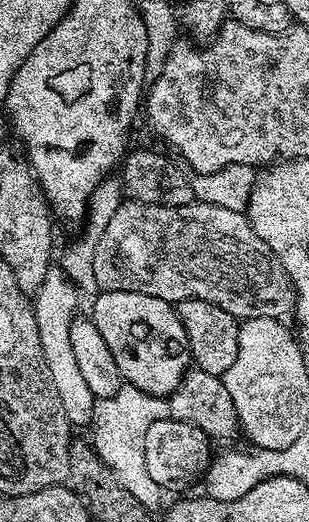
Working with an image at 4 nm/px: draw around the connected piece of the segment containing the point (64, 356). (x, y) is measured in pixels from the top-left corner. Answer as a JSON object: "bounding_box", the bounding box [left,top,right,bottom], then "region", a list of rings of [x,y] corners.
{"bounding_box":[34,179,122,427],"region":[[[105,179],[88,200],[86,220],[82,225],[84,234],[81,235],[80,242],[77,245],[66,246],[61,257],[59,254],[58,265],[64,268],[65,274],[59,267],[49,269],[42,287],[34,294],[38,339],[42,343],[42,355],[46,355],[46,367],[50,367],[50,375],[54,378],[54,388],[58,391],[58,400],[62,402],[62,407],[66,411],[66,419],[73,427],[91,426],[94,407],[98,399],[92,394],[90,387],[86,387],[82,375],[78,372],[74,350],[70,348],[70,327],[78,316],[76,289],[72,286],[72,281],[84,293],[92,295],[97,292],[94,279],[94,247],[102,231],[106,231],[106,223],[110,223],[114,211],[118,211],[122,203],[121,182],[112,180]]]}

